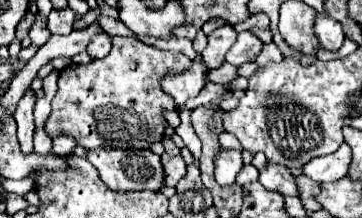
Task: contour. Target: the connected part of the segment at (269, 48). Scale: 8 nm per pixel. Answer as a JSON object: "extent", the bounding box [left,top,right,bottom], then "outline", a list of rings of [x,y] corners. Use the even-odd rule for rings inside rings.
{"extent":[253,43,283,67],"outline":[[[267,43],[267,45],[263,45],[263,49],[259,51],[259,55],[253,59],[253,63],[257,63],[259,67],[265,67],[267,63],[271,63],[271,61],[281,61],[281,59],[283,59],[283,55],[281,55],[279,47],[275,47],[273,43]]]}

